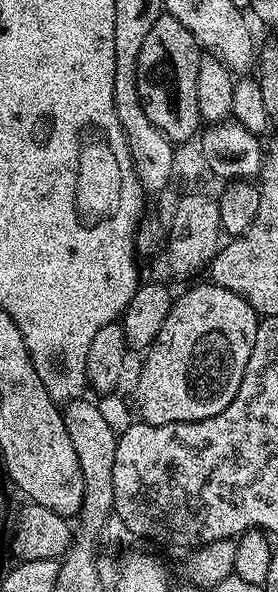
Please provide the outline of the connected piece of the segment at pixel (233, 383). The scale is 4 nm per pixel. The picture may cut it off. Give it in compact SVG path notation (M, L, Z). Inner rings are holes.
M214 283L195 285L171 302L169 315L157 331L157 339L146 350L143 366L139 369L139 382L135 385L135 397L139 400L139 413L149 425L164 425L178 421L209 419L225 407L237 395L241 379L245 375L245 363L253 355L253 339L257 339L257 327L261 317L241 295Z

